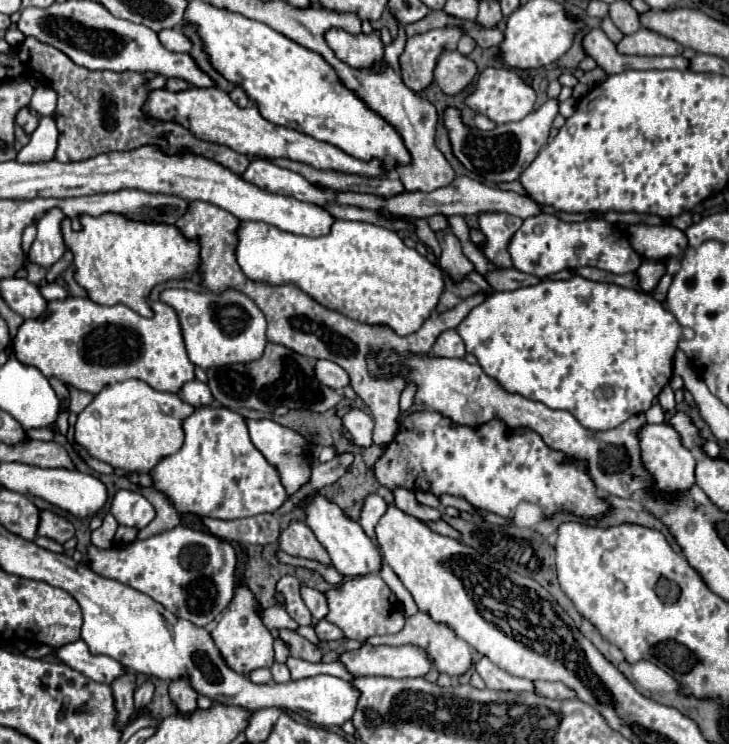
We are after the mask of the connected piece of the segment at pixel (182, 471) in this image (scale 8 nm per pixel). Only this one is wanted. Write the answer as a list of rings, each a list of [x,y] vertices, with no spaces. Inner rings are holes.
[[[227,407],[195,409],[195,413],[183,421],[183,431],[185,431],[183,447],[175,455],[165,457],[151,471],[155,487],[161,493],[169,495],[179,513],[197,513],[215,519],[241,519],[259,513],[275,513],[281,507],[281,503],[287,497],[287,491],[281,483],[281,477],[277,475],[277,467],[273,467],[251,443],[247,423],[239,413]]]

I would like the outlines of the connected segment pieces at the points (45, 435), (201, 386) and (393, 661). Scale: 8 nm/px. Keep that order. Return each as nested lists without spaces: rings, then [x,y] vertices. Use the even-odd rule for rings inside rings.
[[[53,425],[53,427],[43,427],[43,429],[29,429],[27,435],[29,435],[29,439],[51,441],[51,439],[55,437],[55,425]]]
[[[189,381],[183,385],[183,389],[179,391],[179,397],[185,399],[187,403],[191,403],[193,407],[199,407],[199,405],[209,405],[211,403],[211,391],[205,383],[201,381]]]
[[[363,645],[357,651],[341,653],[339,661],[355,677],[361,675],[423,677],[431,669],[431,661],[425,655],[425,651],[411,645],[403,647]]]

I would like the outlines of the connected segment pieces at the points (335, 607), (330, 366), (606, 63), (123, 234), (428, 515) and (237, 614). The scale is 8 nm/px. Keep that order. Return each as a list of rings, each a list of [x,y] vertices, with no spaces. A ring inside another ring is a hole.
[[[365,575],[355,579],[345,579],[339,587],[327,593],[329,603],[329,615],[327,621],[337,625],[345,637],[349,639],[369,639],[373,635],[391,635],[399,633],[403,627],[403,613],[401,609],[391,609],[389,605],[379,605],[383,599],[395,599],[391,589],[385,585],[385,581],[379,575]]]
[[[317,359],[315,361],[315,375],[317,375],[317,381],[329,389],[335,389],[335,391],[341,391],[345,387],[349,387],[349,375],[343,367],[337,367],[337,363],[333,361],[327,361],[327,359]]]
[[[595,27],[585,33],[583,51],[595,59],[595,63],[607,73],[621,73],[623,69],[687,69],[689,61],[683,57],[631,57],[621,55],[615,49],[615,43],[603,33],[603,29]]]
[[[85,215],[85,219],[81,219],[81,227],[81,231],[73,231],[69,227],[69,219],[61,221],[65,249],[73,253],[75,281],[87,291],[87,297],[93,299],[93,303],[125,303],[139,315],[153,317],[153,311],[149,307],[149,293],[155,285],[167,283],[171,279],[197,277],[193,275],[193,271],[197,271],[197,247],[201,245],[197,243],[197,239],[185,239],[185,235],[181,235],[175,225],[165,227],[165,223],[133,223],[133,219],[125,219],[125,215],[101,215],[97,219]]]
[[[393,489],[393,495],[395,495],[395,503],[401,511],[421,519],[421,521],[439,521],[441,519],[441,511],[437,509],[431,509],[431,507],[425,507],[421,505],[417,499],[415,499],[415,493],[409,491],[409,489]]]
[[[239,587],[235,591],[235,597],[233,597],[229,609],[221,617],[219,625],[211,631],[211,637],[213,637],[215,645],[219,647],[225,663],[241,675],[249,675],[255,669],[273,665],[273,641],[275,639],[271,637],[269,629],[261,623],[261,619],[257,615],[255,601],[253,601],[253,595],[245,587]]]

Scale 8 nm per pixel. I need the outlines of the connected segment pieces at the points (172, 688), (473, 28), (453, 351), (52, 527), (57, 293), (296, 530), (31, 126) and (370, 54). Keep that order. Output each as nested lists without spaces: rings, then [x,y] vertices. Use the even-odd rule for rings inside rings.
[[[179,679],[179,681],[171,681],[169,685],[169,697],[173,701],[173,705],[177,707],[177,713],[189,717],[193,715],[193,711],[197,711],[197,693],[193,691],[193,687]]]
[[[473,23],[473,25],[463,25],[461,29],[463,29],[465,35],[473,37],[479,47],[495,47],[495,45],[499,45],[501,39],[503,39],[503,33],[501,33],[499,29],[485,29],[485,27],[477,25],[477,23]]]
[[[449,329],[449,331],[443,331],[433,349],[431,349],[433,357],[449,357],[449,359],[463,359],[465,357],[465,343],[463,339],[457,335],[455,329]]]
[[[41,511],[41,523],[39,523],[37,535],[45,535],[57,543],[65,543],[71,537],[75,537],[75,529],[67,519],[63,519],[51,511]]]
[[[55,282],[50,284],[44,284],[39,287],[39,290],[47,301],[58,299],[61,300],[67,297],[67,290],[63,289],[63,286],[60,286]]]
[[[291,523],[279,537],[279,547],[281,551],[289,553],[289,555],[297,555],[297,557],[305,557],[305,559],[315,559],[323,565],[331,565],[329,553],[325,551],[325,547],[317,541],[317,537],[313,535],[313,531],[305,525],[305,523]]]
[[[23,107],[19,113],[17,113],[17,119],[15,119],[15,123],[17,125],[21,125],[27,133],[33,133],[35,131],[35,127],[37,127],[37,117],[27,109],[27,107]]]
[[[329,29],[325,39],[335,55],[351,67],[373,67],[375,63],[383,61],[383,43],[379,39],[379,33],[361,33],[353,37],[341,29]]]

